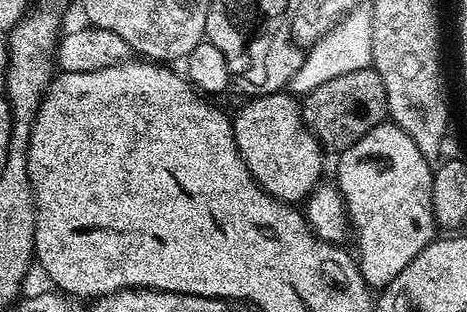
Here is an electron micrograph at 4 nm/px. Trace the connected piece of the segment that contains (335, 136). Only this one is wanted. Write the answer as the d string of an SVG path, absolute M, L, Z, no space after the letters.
M373 66L356 69L353 73L344 73L341 77L332 77L324 85L316 85L305 95L300 103L304 125L318 139L323 152L341 153L347 151L364 133L378 127L387 118L384 81Z

